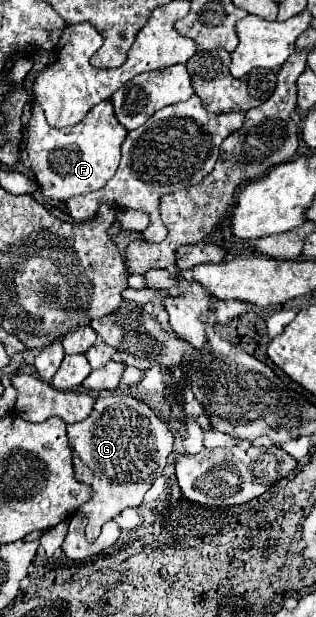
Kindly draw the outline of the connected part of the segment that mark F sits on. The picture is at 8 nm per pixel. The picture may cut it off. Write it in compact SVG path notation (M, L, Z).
M109 99L101 101L83 123L63 129L51 127L43 109L35 101L29 101L23 111L23 141L19 151L23 165L35 173L43 195L53 201L67 201L75 195L87 195L101 189L115 175L125 137L127 129L117 121Z

